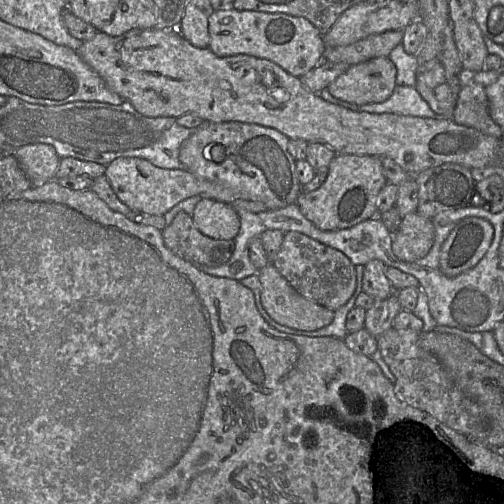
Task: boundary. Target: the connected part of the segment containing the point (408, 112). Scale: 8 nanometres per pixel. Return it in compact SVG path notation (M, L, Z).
M396 85L391 96L381 103L359 105L356 112L375 114L392 113L405 116L436 118L438 115L430 108L415 87Z

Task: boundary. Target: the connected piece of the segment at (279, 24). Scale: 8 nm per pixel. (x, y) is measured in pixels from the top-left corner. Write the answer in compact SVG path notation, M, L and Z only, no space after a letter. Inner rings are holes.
M221 5L209 17L209 49L218 57L249 55L267 59L294 77L302 77L323 61L325 44L319 30L306 18L285 13L239 11Z

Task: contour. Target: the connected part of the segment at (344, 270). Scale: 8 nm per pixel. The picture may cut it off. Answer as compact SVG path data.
M297 231L284 234L281 248L271 264L300 295L334 312L348 302L356 289L355 265L345 254Z

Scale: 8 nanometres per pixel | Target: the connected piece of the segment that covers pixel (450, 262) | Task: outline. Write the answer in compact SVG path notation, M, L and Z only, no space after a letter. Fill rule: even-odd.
M462 219L441 246L441 272L447 277L456 277L475 267L488 251L493 236L493 225L486 219Z

